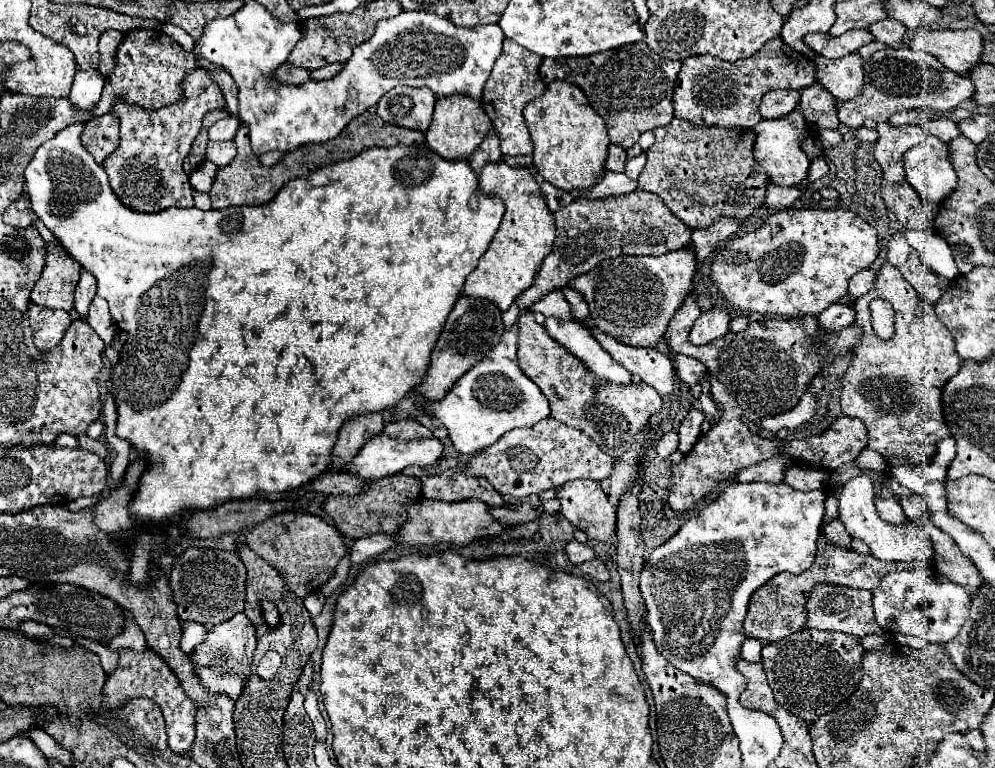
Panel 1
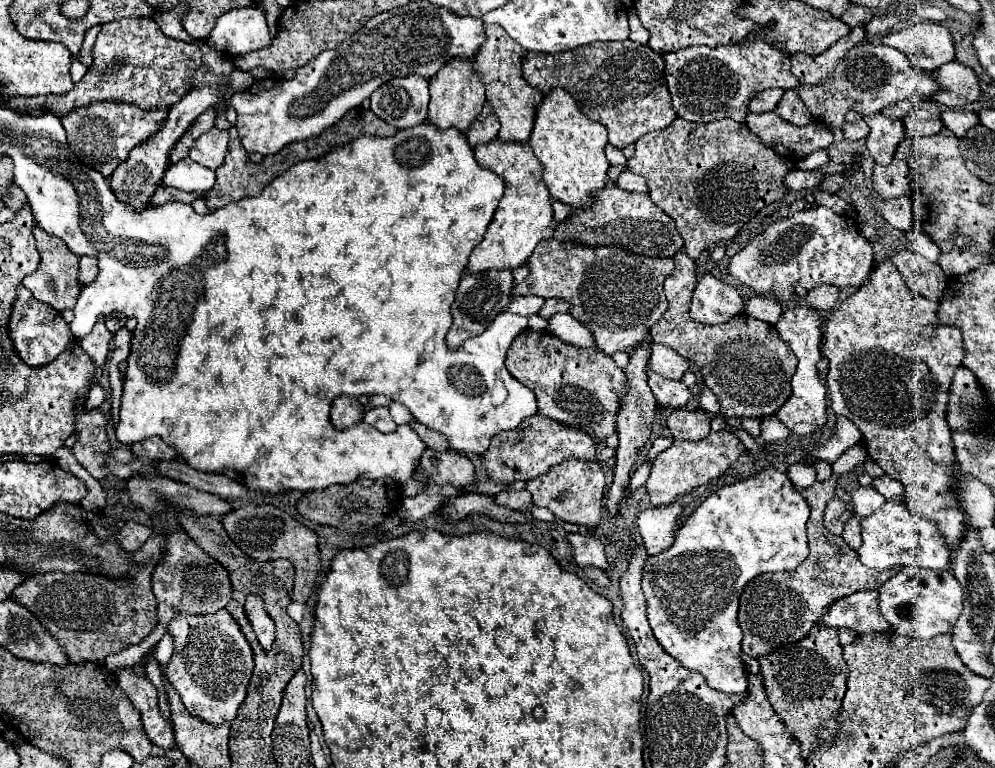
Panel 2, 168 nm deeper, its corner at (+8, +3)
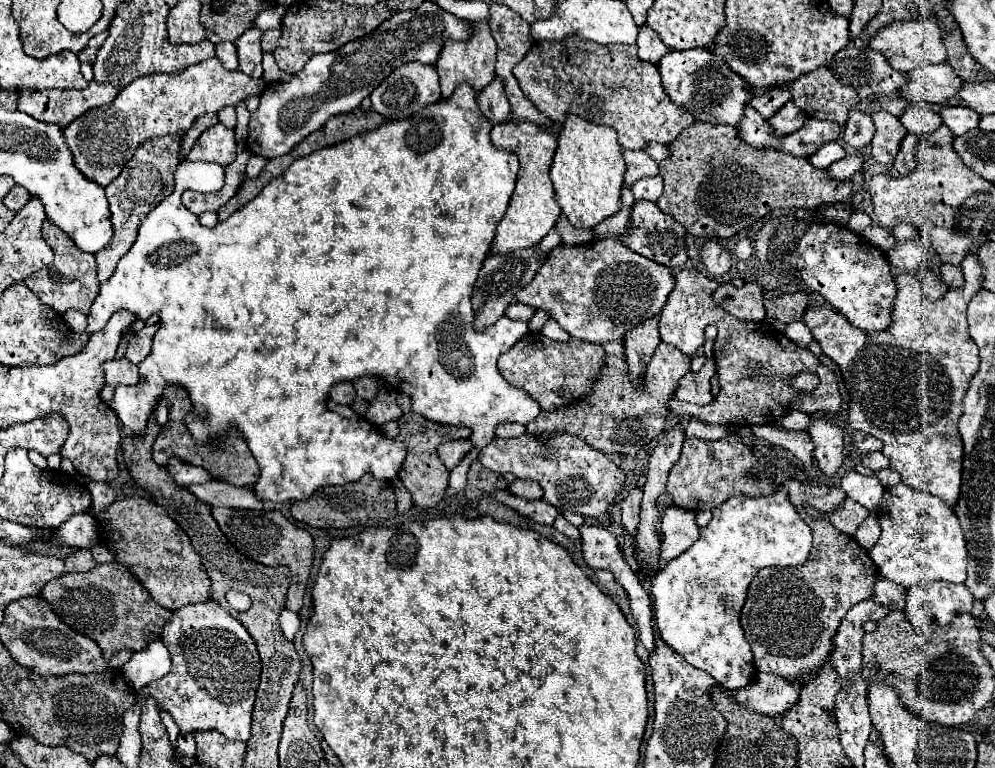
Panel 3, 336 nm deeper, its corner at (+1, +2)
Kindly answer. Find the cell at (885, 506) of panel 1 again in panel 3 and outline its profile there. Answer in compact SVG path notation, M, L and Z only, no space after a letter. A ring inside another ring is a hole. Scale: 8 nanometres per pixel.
M849 471L841 477L841 489L847 493L849 499L863 505L869 513L881 507L881 497L885 493L881 481L877 477L865 477L857 471Z

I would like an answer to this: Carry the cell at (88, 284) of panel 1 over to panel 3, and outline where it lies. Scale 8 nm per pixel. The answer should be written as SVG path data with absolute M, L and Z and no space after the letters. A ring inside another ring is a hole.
M165 135L165 137L149 139L147 143L139 145L139 149L133 153L133 159L123 167L121 175L115 181L111 181L111 185L105 187L115 237L105 249L95 253L99 281L107 281L113 275L117 261L129 251L129 247L137 239L139 223L149 215L151 209L155 209L161 203L163 197L171 195L173 173L175 173L175 167L179 165L181 137L183 135Z

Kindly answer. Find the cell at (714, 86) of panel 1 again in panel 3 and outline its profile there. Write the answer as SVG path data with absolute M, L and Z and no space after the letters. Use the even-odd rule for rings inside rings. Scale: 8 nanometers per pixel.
M689 49L689 51L669 51L659 61L661 81L667 95L679 107L701 123L713 125L739 125L745 115L745 105L753 97L751 85L739 77L727 61L709 49Z

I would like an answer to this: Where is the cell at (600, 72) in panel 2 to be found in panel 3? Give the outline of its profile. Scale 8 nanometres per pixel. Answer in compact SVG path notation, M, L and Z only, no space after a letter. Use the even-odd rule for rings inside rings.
M571 37L571 41L537 41L513 69L523 93L555 123L563 123L565 113L575 113L595 125L609 125L617 131L619 145L625 149L643 149L647 143L657 141L661 145L671 143L685 127L693 125L695 119L677 107L663 89L659 67L651 61L643 61L637 55L637 45L599 45Z

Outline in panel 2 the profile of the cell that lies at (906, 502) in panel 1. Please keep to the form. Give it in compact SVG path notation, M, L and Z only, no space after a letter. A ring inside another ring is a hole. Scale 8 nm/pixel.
M888 474L880 476L880 478L874 478L872 486L886 498L886 500L904 500L904 488L898 480L890 478Z

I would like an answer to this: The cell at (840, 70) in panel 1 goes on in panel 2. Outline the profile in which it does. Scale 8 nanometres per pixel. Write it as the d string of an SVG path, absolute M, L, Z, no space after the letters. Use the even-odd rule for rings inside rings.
M852 28L848 36L840 38L834 46L830 46L830 50L818 54L818 56L808 56L808 54L796 54L790 56L792 62L792 72L800 82L808 82L808 84L820 84L822 80L830 78L836 64L844 58L844 54L856 46L860 40L864 40L866 36L866 28Z

